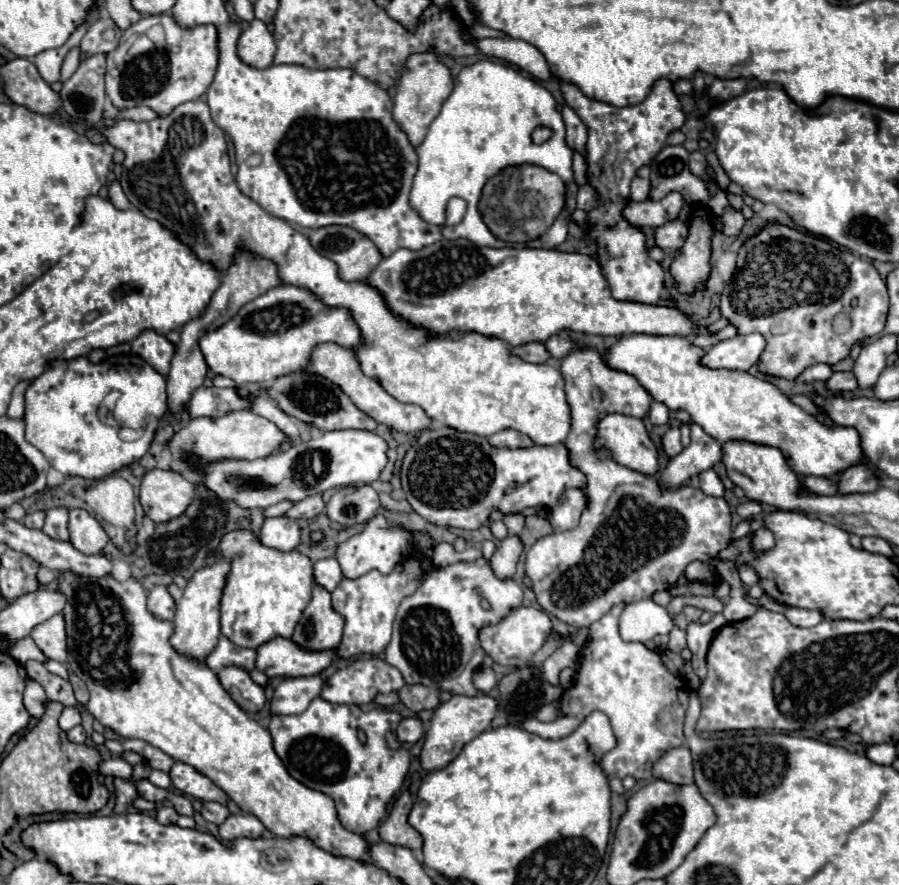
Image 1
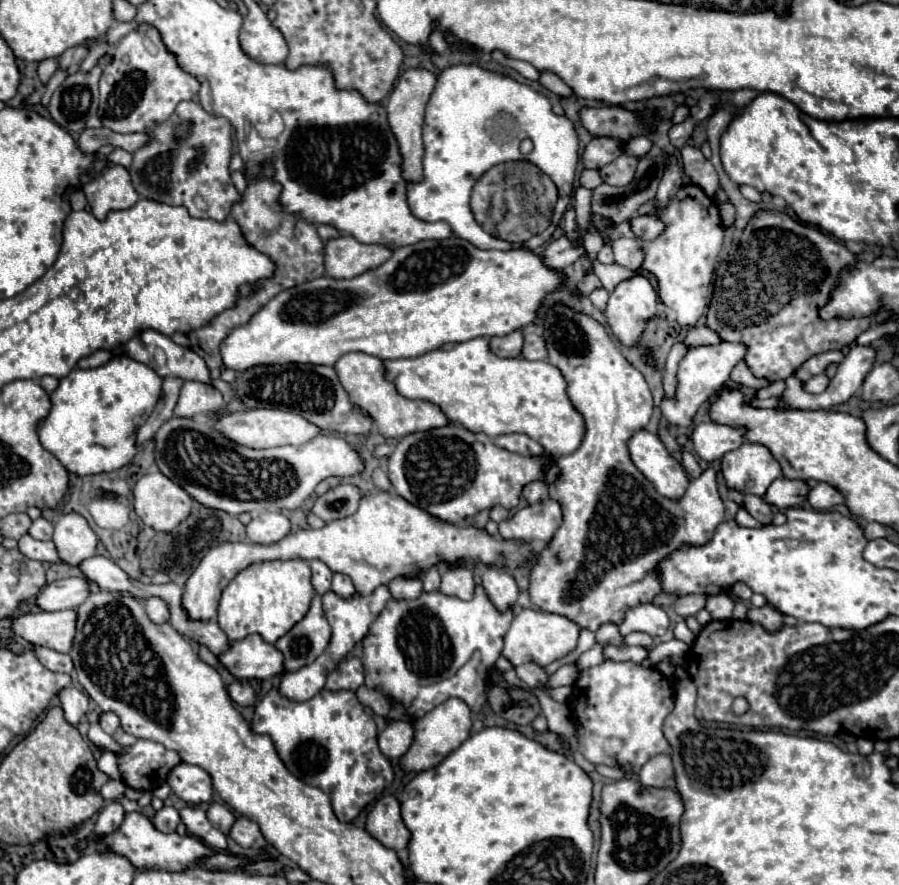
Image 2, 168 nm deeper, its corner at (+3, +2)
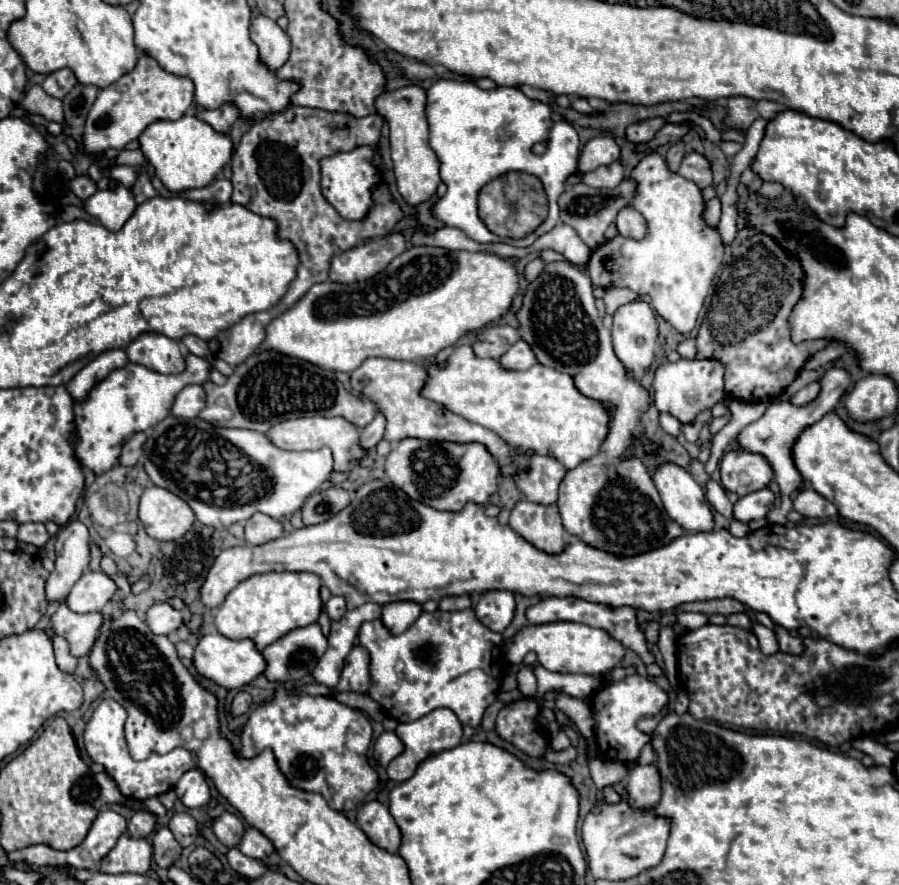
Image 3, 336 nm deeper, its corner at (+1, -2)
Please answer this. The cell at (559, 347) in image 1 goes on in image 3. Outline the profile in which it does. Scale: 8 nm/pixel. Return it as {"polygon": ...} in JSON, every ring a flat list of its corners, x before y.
{"polygon":[[517,341,515,345,511,345,511,349,507,353,503,353,503,357,499,359,499,365,509,371,529,369,535,363,537,363,535,355,531,353,531,347,525,341]]}

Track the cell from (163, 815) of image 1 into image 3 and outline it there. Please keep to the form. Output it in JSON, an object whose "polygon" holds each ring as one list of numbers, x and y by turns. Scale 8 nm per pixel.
{"polygon":[[163,827,155,833,153,839,153,859,159,867,169,869,181,855,181,845,175,841,169,827]]}

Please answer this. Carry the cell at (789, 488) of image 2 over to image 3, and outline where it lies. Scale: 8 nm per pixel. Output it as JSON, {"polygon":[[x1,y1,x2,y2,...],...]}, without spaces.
{"polygon":[[765,487,759,489,755,493,749,493,745,497,741,497,735,505,733,505,733,519,741,521,741,523,749,523,753,519,763,519,769,509,775,503,775,495]]}

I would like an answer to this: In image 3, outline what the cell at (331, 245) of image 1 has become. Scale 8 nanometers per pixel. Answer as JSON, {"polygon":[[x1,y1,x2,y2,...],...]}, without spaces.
{"polygon":[[391,233,361,247,343,251,333,257,329,279,335,283,367,281,375,273,381,273,403,251,405,237,401,233]]}

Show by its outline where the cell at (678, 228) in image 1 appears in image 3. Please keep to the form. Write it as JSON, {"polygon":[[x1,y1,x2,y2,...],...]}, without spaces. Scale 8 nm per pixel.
{"polygon":[[623,207,623,209,617,213,615,225,617,225,619,235,623,235,623,237,633,237,633,239,643,239,643,237,645,237,645,231,647,231,647,225,645,225,641,213,635,211,633,207]]}

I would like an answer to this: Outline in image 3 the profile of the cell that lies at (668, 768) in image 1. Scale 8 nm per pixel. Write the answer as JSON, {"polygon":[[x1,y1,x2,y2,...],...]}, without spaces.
{"polygon":[[637,765,635,769,629,771,627,779,627,795,629,795,629,805,633,809,653,809,659,803,661,797,661,777,655,765]]}

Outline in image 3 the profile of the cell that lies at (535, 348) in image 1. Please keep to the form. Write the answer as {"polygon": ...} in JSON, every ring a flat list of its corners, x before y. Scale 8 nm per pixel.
{"polygon":[[493,325,485,329,471,347,481,359,499,359,515,341,519,341,517,329,509,325]]}

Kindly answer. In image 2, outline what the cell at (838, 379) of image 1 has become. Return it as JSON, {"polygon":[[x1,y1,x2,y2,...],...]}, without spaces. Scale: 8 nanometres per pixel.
{"polygon":[[823,373,823,375,815,375,815,377,811,377,807,383,805,383,805,391,807,393,813,393,813,395,817,395,817,393,823,393,825,389,827,389,827,385,829,385,829,377]]}

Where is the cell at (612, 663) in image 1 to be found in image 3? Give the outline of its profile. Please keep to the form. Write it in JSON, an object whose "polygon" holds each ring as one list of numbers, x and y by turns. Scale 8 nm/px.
{"polygon":[[633,675,633,677,625,677,619,683,601,687,593,695,593,703,591,703,591,711,593,711,593,719,595,719,595,737,597,737,597,745,601,749,599,755,605,759,623,761,623,763,635,761,639,757,643,745,649,741,649,737,637,729,639,717,657,715,657,713,661,713,661,709,665,705,667,705,667,693,657,683,653,683,649,677]]}

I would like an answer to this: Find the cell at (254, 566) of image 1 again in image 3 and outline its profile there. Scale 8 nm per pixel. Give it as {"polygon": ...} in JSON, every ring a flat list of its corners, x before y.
{"polygon":[[265,573,241,581,219,605,215,627,229,639,251,639,259,651,297,627,315,623,321,615,321,579,313,573]]}

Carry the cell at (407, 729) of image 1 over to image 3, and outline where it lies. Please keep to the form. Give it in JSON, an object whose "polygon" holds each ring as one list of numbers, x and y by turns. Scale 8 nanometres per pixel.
{"polygon":[[381,733,373,745,373,757,381,767,387,767,391,759,395,759,403,751,403,745,395,733]]}

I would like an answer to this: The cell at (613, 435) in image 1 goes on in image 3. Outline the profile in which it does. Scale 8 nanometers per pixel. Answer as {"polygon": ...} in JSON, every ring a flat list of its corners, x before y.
{"polygon":[[663,463,657,469,653,481,655,481,655,487,659,489,659,495,661,495,661,501,663,501,667,515,675,523,679,523,685,533,699,533,699,531,711,531,713,529,713,515,711,515,711,507,705,499,705,493,685,469,677,467,675,463]]}

